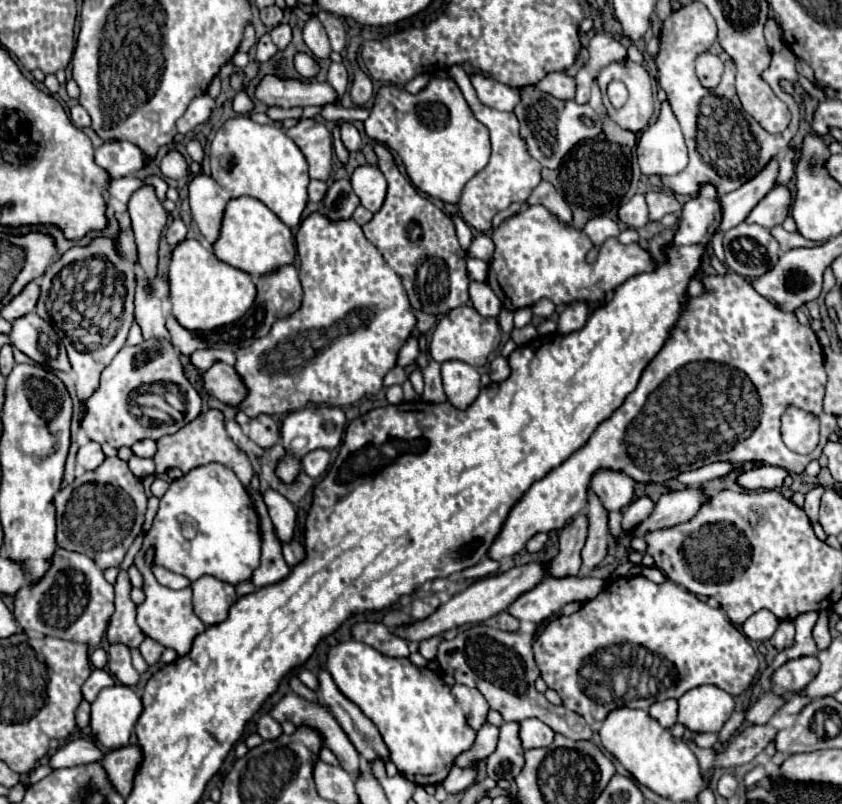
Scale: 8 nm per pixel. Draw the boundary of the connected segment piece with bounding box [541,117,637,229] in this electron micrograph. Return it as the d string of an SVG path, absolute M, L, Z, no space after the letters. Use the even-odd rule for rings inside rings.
M603 117L603 133L613 143L609 143L603 135L589 139L585 143L579 143L577 147L571 149L571 153L567 153L559 169L555 171L543 169L541 173L541 177L551 185L555 185L555 189L569 203L573 211L573 225L577 229L583 229L583 225L593 215L601 215L601 213L605 215L605 213L617 211L621 197L629 189L629 181L631 181L631 149L629 147L635 147L637 137L635 133L615 125L615 121L611 121L609 117Z

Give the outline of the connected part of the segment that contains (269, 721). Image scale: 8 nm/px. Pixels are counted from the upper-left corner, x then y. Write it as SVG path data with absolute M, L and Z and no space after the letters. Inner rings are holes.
M261 715L257 721L257 733L263 739L277 739L283 731L281 731L281 725L271 715Z

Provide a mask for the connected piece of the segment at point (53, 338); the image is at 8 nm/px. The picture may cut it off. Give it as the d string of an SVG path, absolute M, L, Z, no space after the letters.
M27 313L27 317L21 317L13 323L11 343L45 369L57 369L65 373L71 371L63 341L37 313Z

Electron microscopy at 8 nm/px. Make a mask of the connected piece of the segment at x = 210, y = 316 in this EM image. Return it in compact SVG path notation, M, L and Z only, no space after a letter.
M185 239L173 249L167 279L171 289L171 313L177 323L189 331L211 331L229 325L237 321L255 299L251 275L219 261L215 253L203 247L197 239Z

